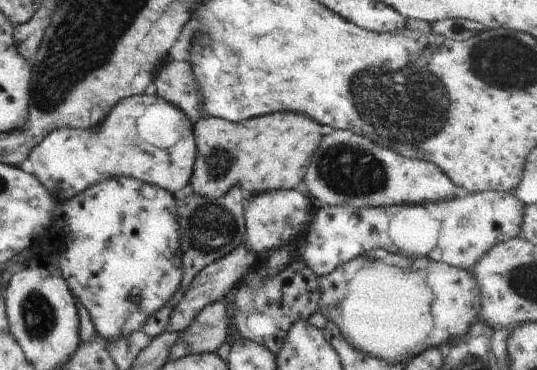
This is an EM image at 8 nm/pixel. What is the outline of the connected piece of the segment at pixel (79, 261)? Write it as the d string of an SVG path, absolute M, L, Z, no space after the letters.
M111 177L98 182L60 204L52 234L59 240L60 256L69 262L69 268L58 269L72 295L88 310L97 335L108 343L139 331L181 284L183 263L176 200L160 186L133 177Z

